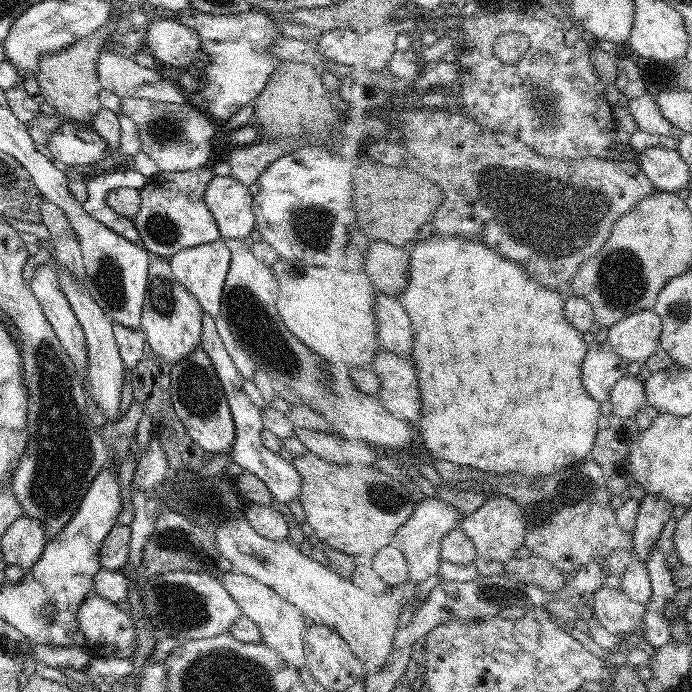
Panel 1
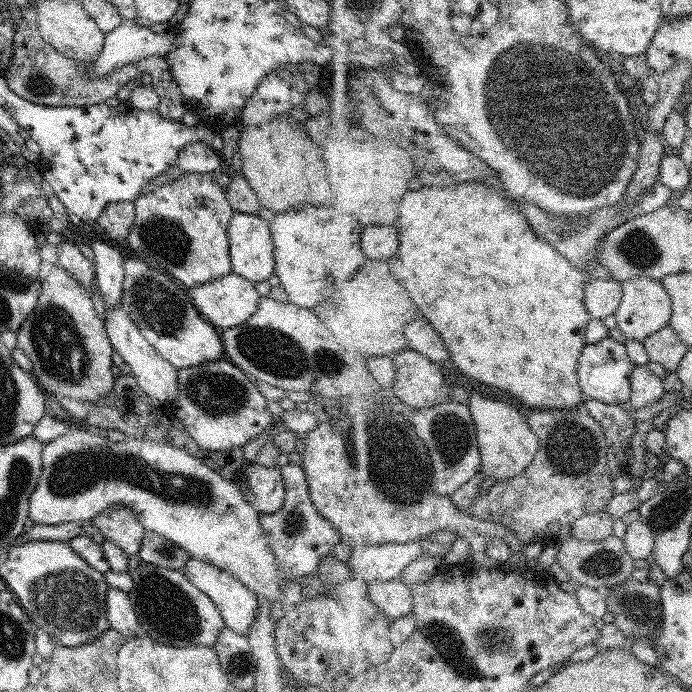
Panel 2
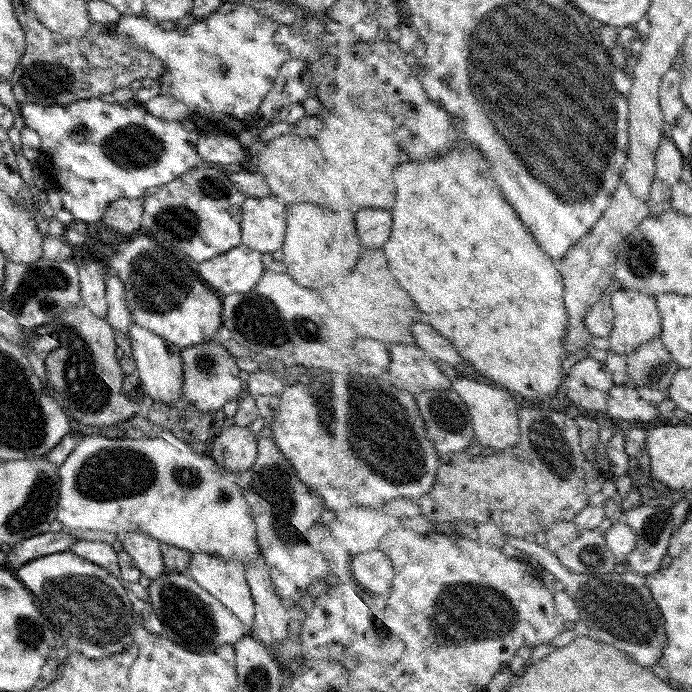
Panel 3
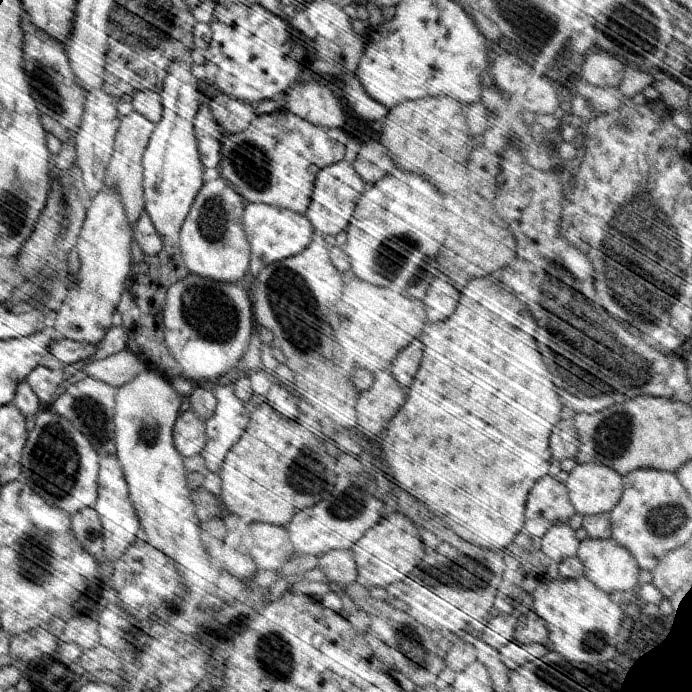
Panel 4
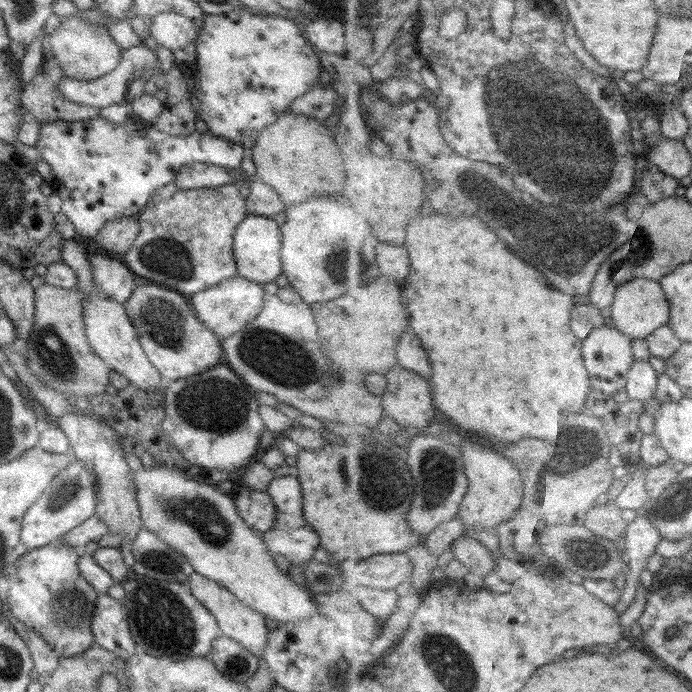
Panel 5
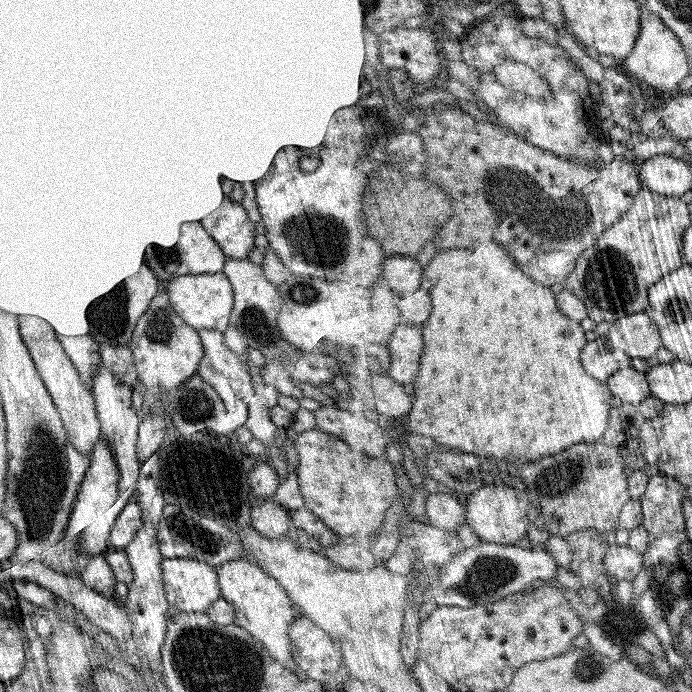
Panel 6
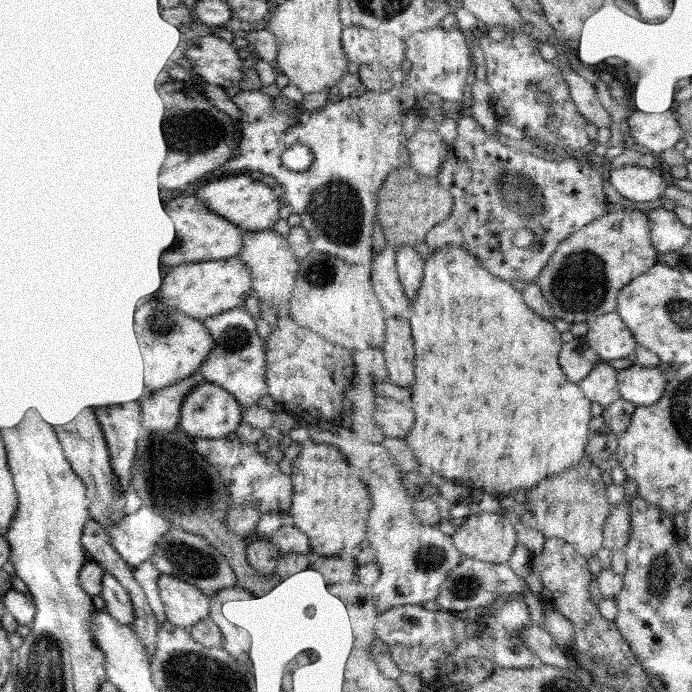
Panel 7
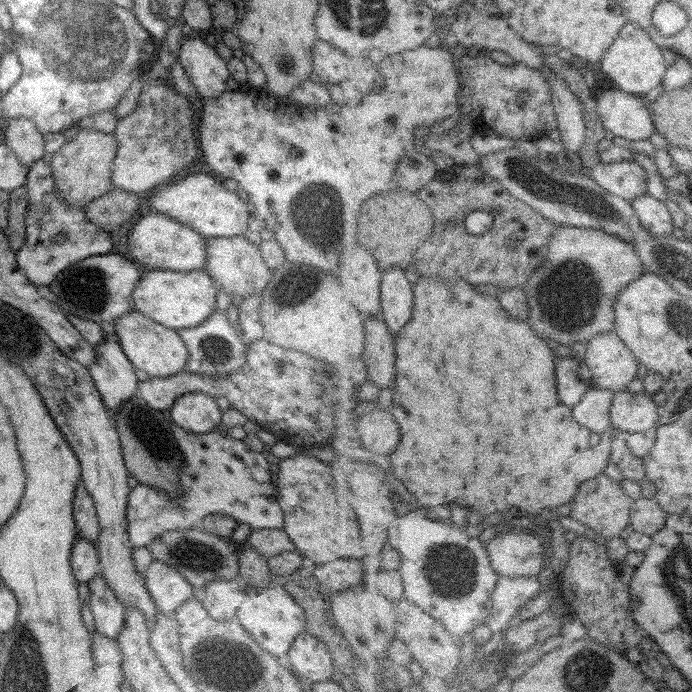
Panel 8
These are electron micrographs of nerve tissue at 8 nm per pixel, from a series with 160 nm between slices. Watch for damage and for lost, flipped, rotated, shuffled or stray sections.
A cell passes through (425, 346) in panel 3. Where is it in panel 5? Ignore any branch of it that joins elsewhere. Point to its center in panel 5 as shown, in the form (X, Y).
(412, 353)

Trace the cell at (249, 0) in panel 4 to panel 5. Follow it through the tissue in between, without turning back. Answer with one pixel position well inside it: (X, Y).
(39, 96)

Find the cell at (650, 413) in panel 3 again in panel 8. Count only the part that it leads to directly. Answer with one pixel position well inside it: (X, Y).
(594, 411)

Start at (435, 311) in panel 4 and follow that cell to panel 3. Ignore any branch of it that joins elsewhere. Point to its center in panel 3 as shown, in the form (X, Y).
(374, 227)

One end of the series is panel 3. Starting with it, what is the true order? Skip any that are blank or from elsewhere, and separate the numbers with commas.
3, 2, 5, 4, 1, 6, 7, 8

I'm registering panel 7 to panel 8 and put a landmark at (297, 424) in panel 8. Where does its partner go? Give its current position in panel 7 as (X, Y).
(318, 408)

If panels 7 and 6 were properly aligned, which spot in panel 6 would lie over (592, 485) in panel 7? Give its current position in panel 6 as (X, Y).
(611, 473)

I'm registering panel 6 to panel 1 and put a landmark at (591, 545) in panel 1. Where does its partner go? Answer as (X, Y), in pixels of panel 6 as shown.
(597, 510)

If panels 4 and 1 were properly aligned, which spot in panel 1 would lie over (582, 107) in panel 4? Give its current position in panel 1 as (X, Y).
(416, 26)

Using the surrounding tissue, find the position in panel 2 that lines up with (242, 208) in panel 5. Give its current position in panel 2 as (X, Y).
(224, 197)

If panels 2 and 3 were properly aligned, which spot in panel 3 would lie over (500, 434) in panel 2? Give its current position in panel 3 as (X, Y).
(487, 428)

